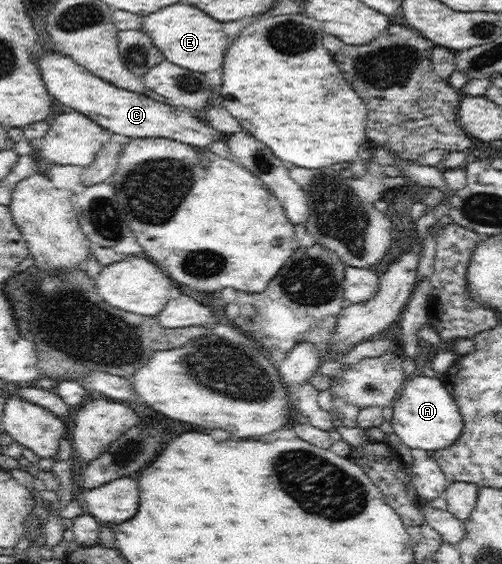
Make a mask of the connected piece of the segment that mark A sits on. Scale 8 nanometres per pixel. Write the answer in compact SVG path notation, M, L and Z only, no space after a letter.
M411 376L404 383L392 408L392 427L409 448L434 452L451 446L463 432L463 415L452 398L452 393L443 384L443 378Z

